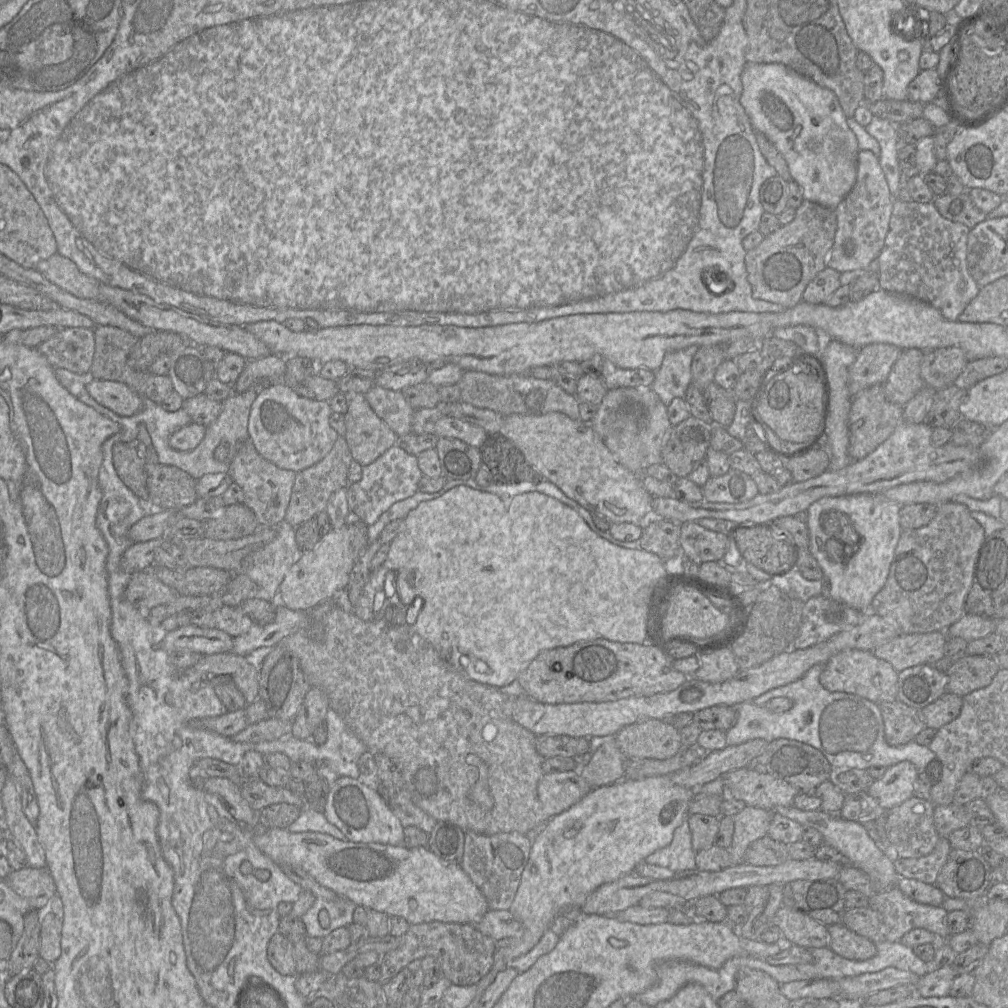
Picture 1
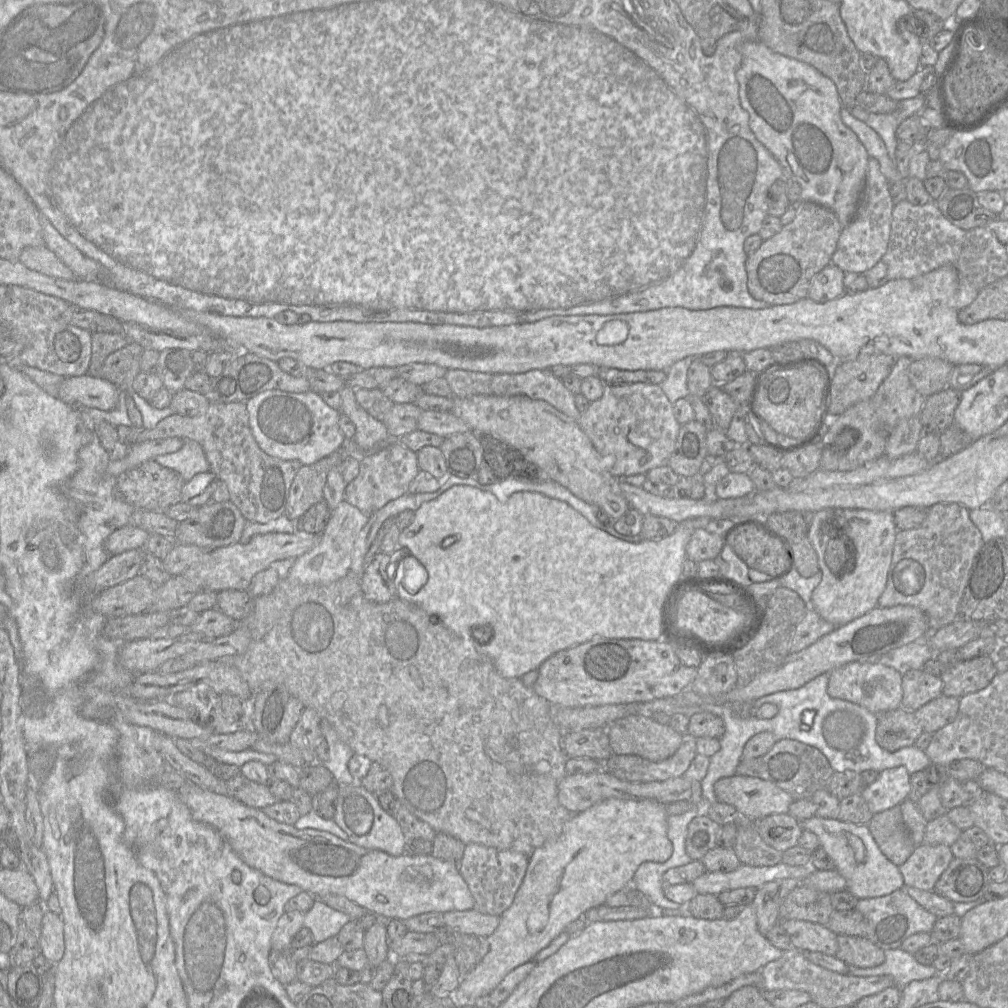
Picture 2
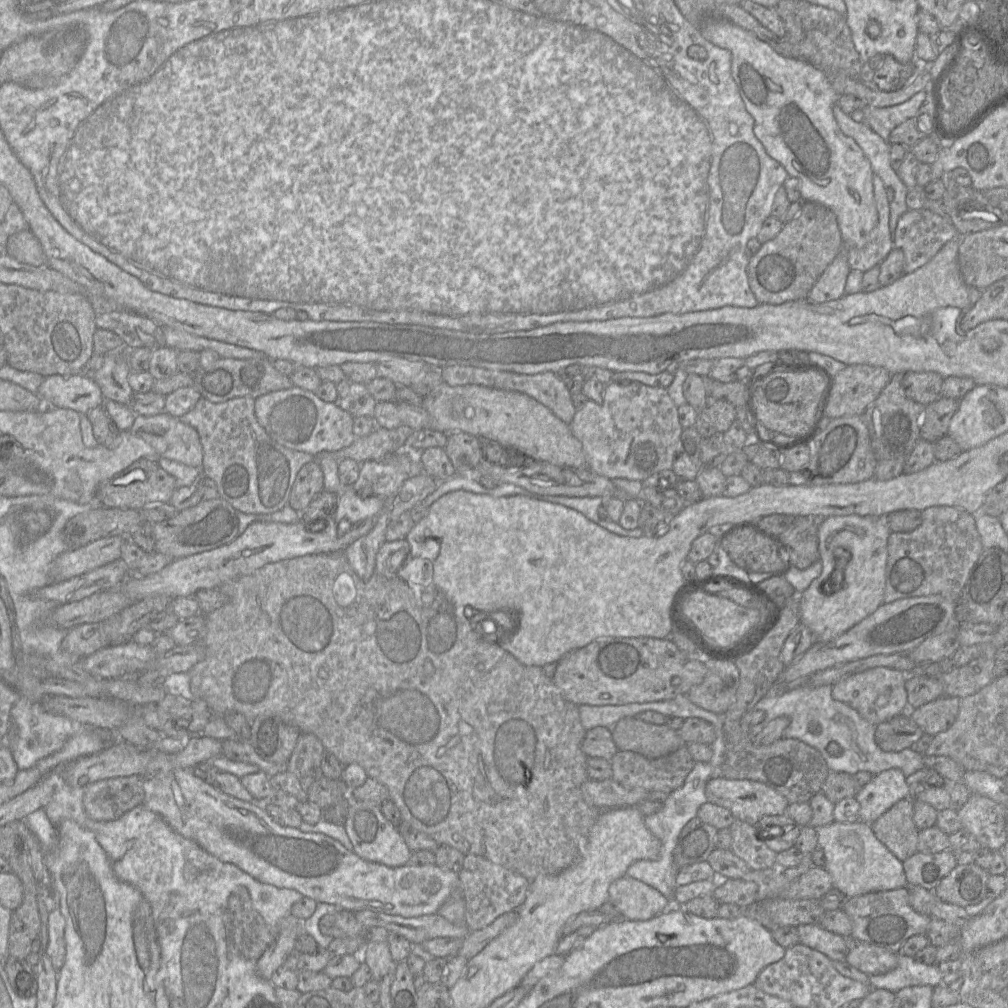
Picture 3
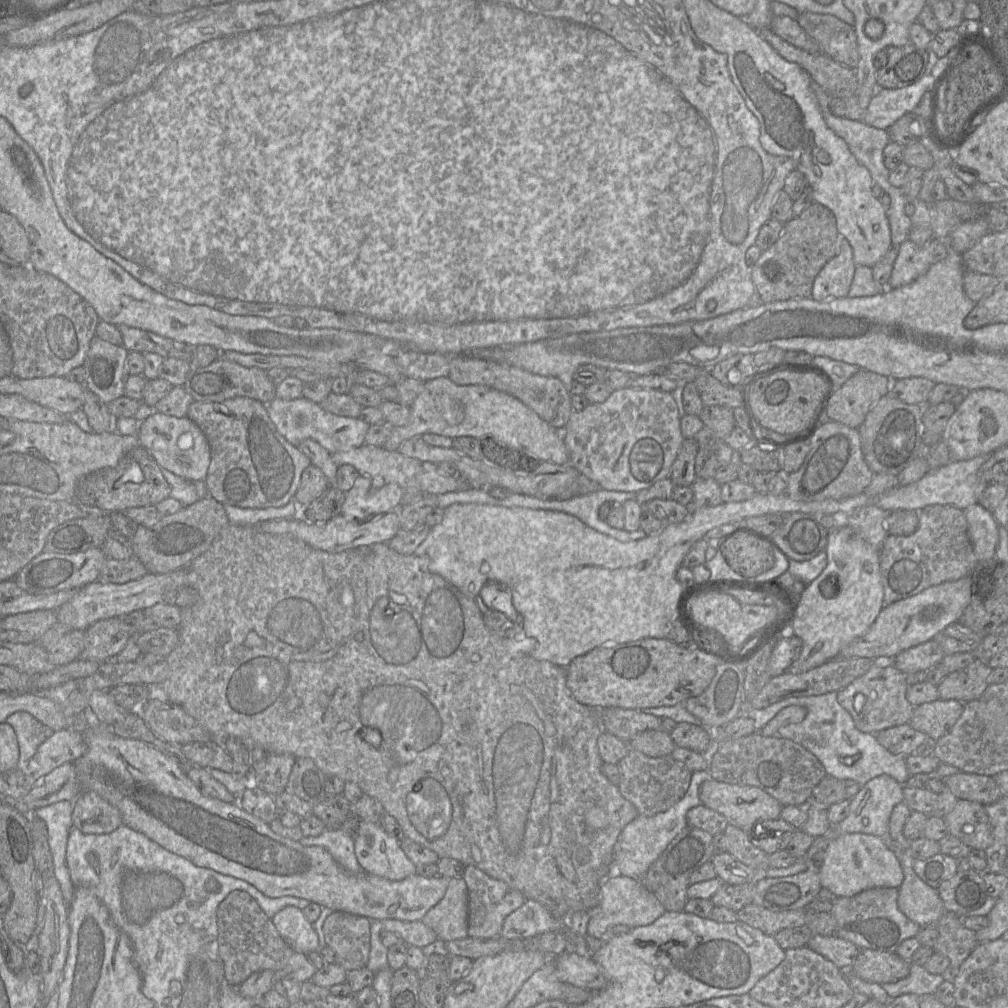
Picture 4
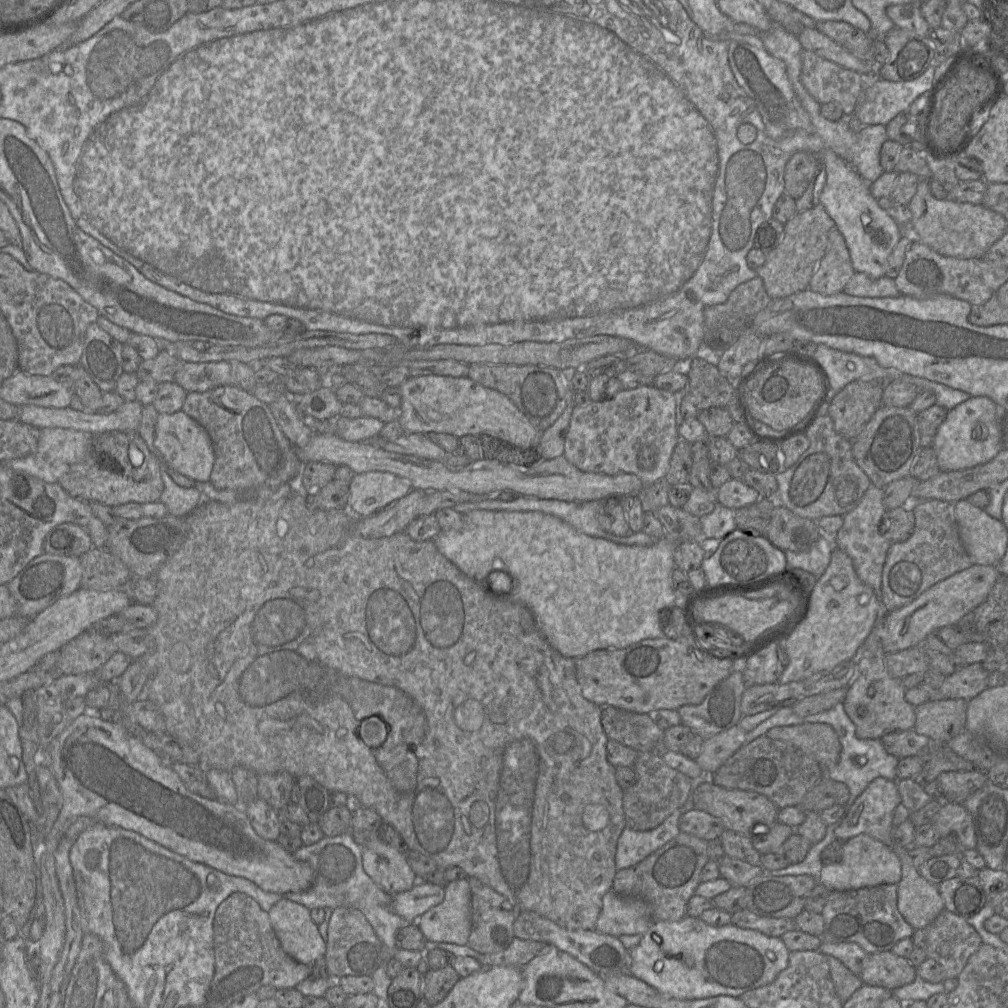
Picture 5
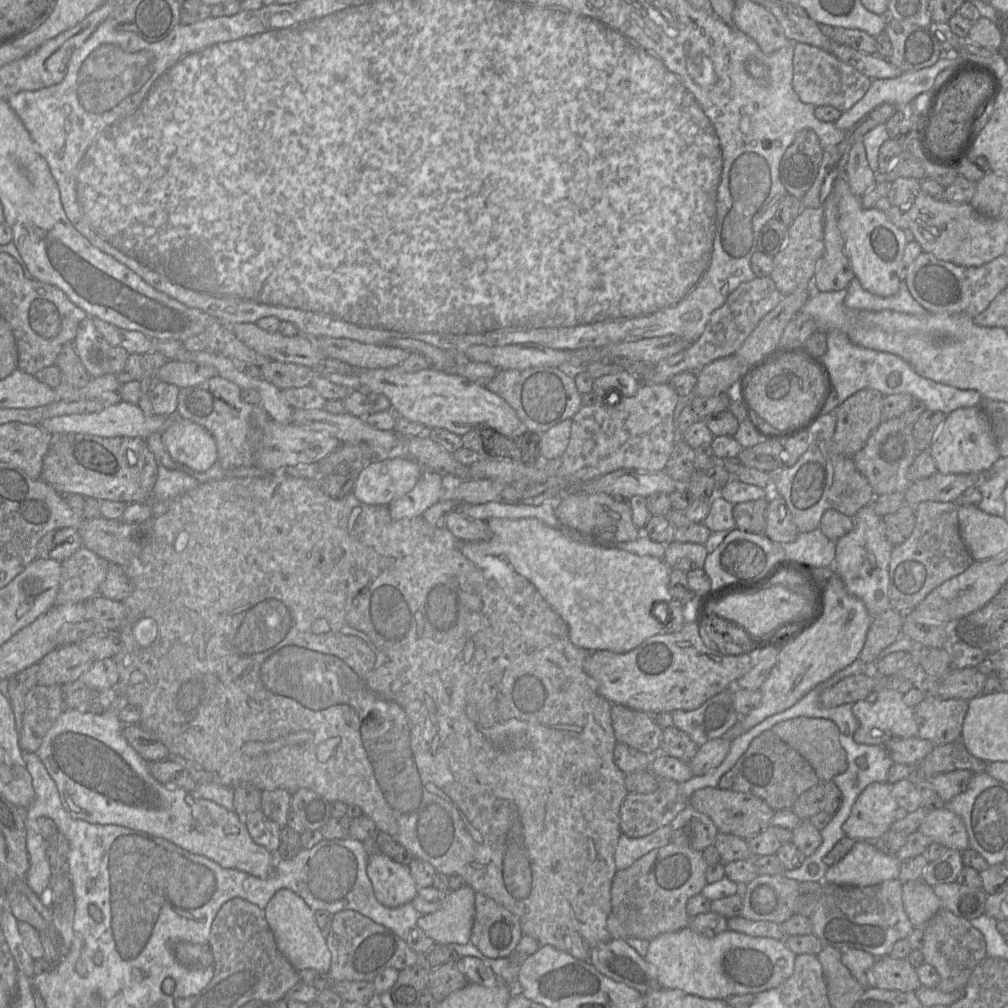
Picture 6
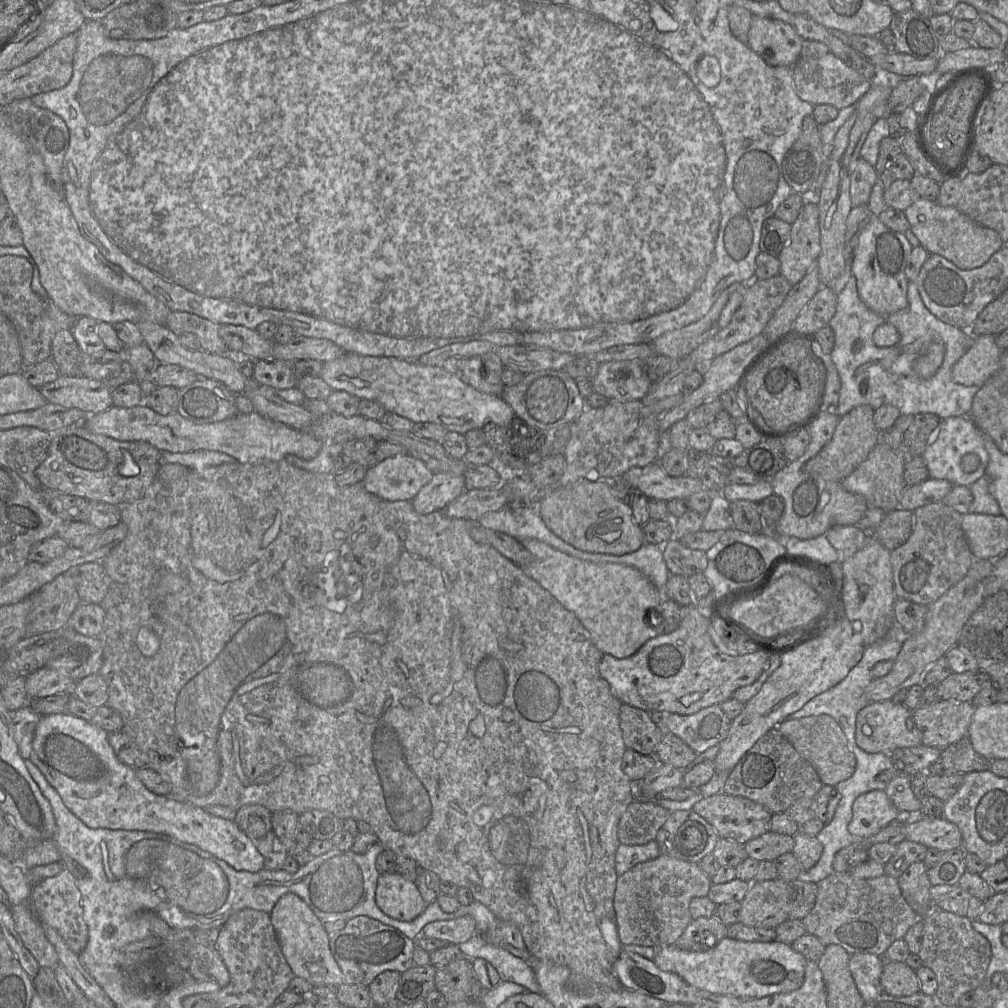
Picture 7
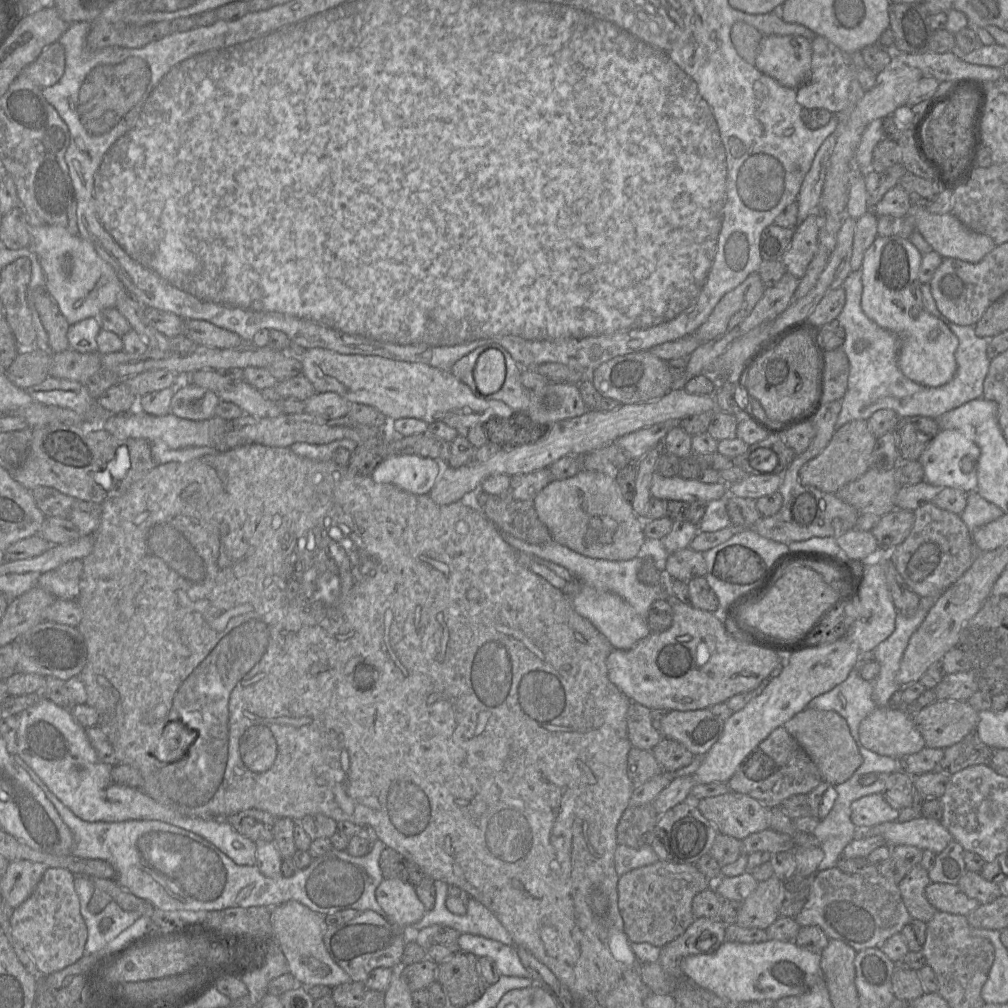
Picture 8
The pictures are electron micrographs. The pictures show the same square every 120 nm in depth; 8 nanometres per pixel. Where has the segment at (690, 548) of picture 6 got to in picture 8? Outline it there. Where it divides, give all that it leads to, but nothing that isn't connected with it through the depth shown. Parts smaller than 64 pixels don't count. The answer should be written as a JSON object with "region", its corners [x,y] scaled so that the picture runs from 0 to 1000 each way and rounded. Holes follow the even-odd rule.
{"region":[[[683,543],[663,551],[661,567],[669,575],[682,578],[688,573],[699,572],[701,560],[696,549]]]}

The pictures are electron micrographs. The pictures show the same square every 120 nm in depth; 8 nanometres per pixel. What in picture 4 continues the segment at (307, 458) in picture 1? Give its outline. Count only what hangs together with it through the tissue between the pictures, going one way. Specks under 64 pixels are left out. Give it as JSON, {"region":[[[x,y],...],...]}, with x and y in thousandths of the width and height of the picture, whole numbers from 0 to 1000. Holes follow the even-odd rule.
{"region":[[[273,394],[264,402],[264,407],[276,429],[286,438],[295,443],[301,437],[311,436],[328,450],[362,440],[362,433],[367,424],[367,421],[357,414],[348,415],[329,411],[302,394],[290,397]]]}

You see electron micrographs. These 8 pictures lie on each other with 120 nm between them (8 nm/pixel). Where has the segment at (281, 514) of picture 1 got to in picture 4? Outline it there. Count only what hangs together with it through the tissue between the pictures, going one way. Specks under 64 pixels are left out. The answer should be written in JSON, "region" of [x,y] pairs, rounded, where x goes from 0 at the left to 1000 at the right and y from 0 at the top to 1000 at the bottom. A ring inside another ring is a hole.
{"region":[[[233,394],[221,399],[191,398],[186,414],[203,431],[208,443],[209,456],[202,475],[207,492],[218,498],[239,504],[280,503],[293,491],[299,470],[309,456],[294,442],[286,438],[269,418],[264,402],[245,394]]]}

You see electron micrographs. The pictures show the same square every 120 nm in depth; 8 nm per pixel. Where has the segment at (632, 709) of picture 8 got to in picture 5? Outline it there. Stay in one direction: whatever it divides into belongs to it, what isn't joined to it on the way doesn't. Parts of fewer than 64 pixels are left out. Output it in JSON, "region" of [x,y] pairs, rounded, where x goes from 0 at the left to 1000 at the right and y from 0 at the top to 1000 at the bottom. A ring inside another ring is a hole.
{"region":[[[607,700],[596,702],[596,718],[603,733],[632,746],[651,744],[659,724],[652,720],[643,707],[619,705]]]}

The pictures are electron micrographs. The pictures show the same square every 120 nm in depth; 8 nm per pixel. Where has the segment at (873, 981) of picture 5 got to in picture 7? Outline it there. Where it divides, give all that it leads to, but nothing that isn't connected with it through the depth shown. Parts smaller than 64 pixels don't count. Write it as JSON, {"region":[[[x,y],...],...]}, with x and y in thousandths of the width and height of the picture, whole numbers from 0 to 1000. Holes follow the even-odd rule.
{"region":[[[879,952],[873,974],[876,983],[885,988],[904,988],[913,983],[909,963],[898,954]]]}

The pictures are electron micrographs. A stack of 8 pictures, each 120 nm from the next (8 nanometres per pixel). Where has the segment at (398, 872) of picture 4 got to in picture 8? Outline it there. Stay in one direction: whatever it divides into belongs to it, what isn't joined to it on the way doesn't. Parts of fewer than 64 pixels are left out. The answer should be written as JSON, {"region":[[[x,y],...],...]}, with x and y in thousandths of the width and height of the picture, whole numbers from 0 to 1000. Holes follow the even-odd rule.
{"region":[[[381,871],[374,880],[372,889],[376,899],[383,907],[385,913],[398,922],[417,914],[422,908],[422,899],[415,891],[412,879],[404,874],[394,871]]]}

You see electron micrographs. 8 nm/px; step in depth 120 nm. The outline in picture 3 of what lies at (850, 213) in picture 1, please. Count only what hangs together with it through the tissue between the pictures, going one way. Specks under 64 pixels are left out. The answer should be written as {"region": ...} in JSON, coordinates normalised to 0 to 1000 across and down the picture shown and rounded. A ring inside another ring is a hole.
{"region":[[[867,172],[866,188],[871,220],[864,229],[861,240],[854,246],[840,246],[841,261],[844,268],[859,270],[872,263],[887,246],[885,237],[888,233],[883,226],[883,200],[879,193],[879,185]]]}

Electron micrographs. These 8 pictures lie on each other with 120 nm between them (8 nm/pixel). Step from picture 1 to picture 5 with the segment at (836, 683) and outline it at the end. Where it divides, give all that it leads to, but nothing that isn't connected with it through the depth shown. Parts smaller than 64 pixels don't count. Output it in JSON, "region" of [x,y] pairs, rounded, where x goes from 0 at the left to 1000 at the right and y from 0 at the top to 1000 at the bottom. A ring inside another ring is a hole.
{"region":[[[875,611],[852,644],[849,653],[850,670],[840,682],[836,695],[838,706],[847,717],[849,730],[853,733],[874,733],[885,725],[907,723],[909,716],[908,701],[898,692],[900,684],[894,674],[887,673],[880,665],[874,631]]]}

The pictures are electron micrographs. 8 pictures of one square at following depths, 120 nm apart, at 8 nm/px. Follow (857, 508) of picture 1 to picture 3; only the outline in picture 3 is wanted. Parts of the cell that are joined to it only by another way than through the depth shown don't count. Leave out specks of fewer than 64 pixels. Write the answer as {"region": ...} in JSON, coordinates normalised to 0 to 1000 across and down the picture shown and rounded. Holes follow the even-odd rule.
{"region":[[[823,512],[812,523],[815,568],[793,589],[795,618],[805,625],[809,637],[830,633],[876,598],[883,530],[877,514],[872,513]]]}

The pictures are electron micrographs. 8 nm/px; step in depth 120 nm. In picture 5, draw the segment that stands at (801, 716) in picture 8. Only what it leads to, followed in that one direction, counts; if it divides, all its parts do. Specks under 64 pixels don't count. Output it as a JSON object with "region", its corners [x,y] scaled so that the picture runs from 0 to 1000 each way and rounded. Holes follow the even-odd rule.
{"region":[[[797,717],[785,720],[771,720],[760,729],[769,734],[787,738],[810,754],[817,769],[828,760],[834,748],[834,737],[829,725],[818,717]]]}

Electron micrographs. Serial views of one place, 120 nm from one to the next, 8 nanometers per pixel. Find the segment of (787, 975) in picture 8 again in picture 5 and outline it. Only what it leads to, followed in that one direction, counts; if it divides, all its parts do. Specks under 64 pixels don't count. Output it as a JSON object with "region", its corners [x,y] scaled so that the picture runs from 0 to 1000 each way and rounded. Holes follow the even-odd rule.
{"region":[[[681,908],[673,914],[649,915],[646,920],[636,929],[634,937],[628,941],[624,942],[624,945],[627,951],[625,960],[625,965],[627,968],[638,973],[639,975],[642,975],[659,988],[664,988],[674,992],[693,992],[715,987],[733,989],[743,982],[766,975],[773,965],[782,958],[784,943],[774,930],[764,930],[751,923],[733,921],[725,916],[715,920],[707,920],[697,915],[694,911]]]}

